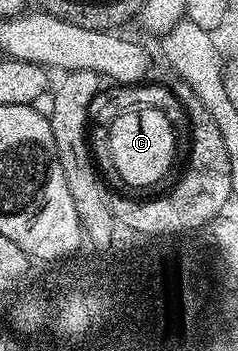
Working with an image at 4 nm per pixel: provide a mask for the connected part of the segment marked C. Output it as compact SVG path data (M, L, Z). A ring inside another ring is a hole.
M133 107L111 118L108 129L108 153L116 173L128 185L144 189L156 185L172 169L176 157L174 126L158 107Z

